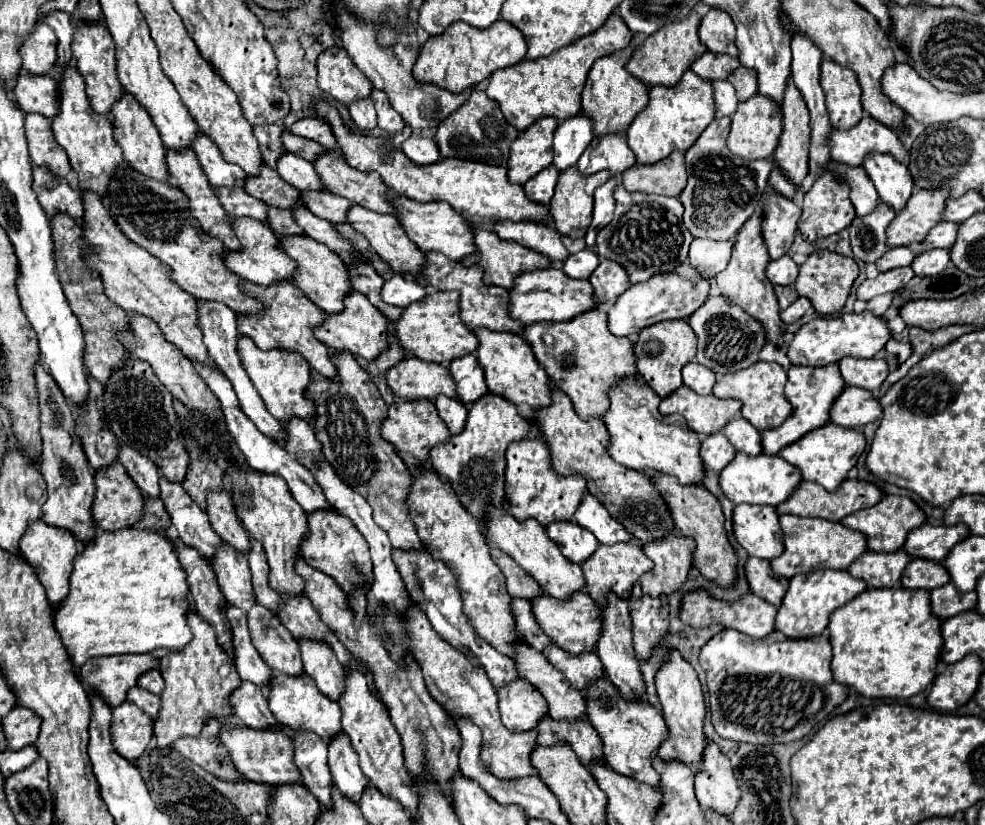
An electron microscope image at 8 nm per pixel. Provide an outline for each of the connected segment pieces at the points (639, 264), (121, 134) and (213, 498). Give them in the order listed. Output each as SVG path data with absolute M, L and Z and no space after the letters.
M617 184L615 188L615 218L611 224L607 224L599 234L597 234L597 254L601 258L609 258L619 262L627 274L631 284L645 282L655 274L667 274L673 272L677 266L689 262L689 244L693 240L691 232L681 224L683 216L683 204L679 198L665 198L665 196L655 196L655 194L631 194L623 188L623 184Z
M123 94L123 98L113 106L113 126L115 126L115 140L117 144L123 148L123 156L125 160L131 164L133 170L153 178L153 180L161 180L167 182L169 180L169 170L167 170L167 148L155 128L155 124L151 122L151 116L145 112L145 108L129 94Z
M221 490L221 492L207 494L207 516L209 516L213 530L217 530L217 534L227 544L235 546L239 552L249 550L249 536L245 528L241 526L241 522L237 520L229 492Z

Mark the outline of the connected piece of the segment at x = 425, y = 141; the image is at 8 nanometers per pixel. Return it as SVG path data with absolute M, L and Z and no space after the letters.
M411 136L409 140L403 142L401 148L415 164L433 164L439 160L439 148L433 138Z

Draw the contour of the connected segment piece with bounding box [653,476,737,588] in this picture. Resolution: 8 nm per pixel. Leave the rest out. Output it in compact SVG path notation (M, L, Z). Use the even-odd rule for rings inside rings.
M653 476L653 482L665 502L671 508L675 526L683 536L695 540L695 568L707 580L717 582L721 588L731 588L737 582L737 554L729 544L725 532L725 516L721 512L721 504L705 486L681 486L673 476Z

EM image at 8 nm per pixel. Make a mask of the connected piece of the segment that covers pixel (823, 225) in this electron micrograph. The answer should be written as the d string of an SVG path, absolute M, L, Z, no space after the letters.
M823 172L813 188L805 194L805 200L803 200L803 214L799 218L799 232L803 236L803 240L807 242L813 242L813 240L819 240L819 238L825 238L825 236L831 236L831 234L837 234L841 230L845 230L855 218L855 208L849 200L849 186L845 184L839 184L837 178L831 174L831 172Z

